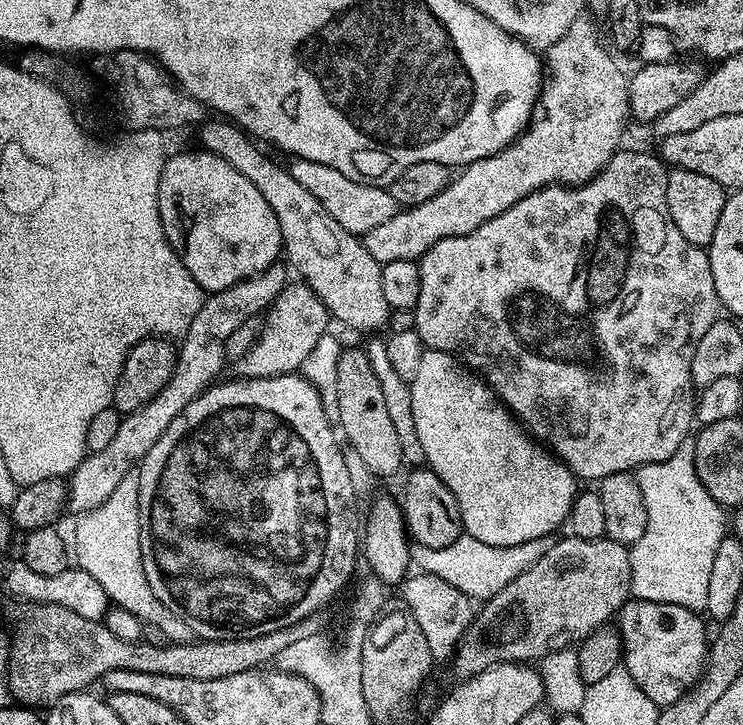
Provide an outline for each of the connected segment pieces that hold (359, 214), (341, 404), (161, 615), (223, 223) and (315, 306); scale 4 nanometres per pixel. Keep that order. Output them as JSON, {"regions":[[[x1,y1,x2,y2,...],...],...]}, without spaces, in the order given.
{"regions":[[[293,159,291,163,287,165,288,172,294,174,295,180,300,185,306,186,306,190,310,190,310,194,314,194,314,198,318,198,318,202,322,202,326,214,330,214,330,218,334,218,334,222,338,222,338,226,342,226,342,230,363,237,365,232,374,230,374,226,379,226,382,222,394,218,394,214,398,210,398,205,394,202,387,187,355,180,334,170,334,166,322,166,322,162]],[[345,347,340,353,338,362,338,390,336,391,336,401,338,402,338,428,343,439,354,450,358,450,358,455,362,457,362,462,371,470,373,477,392,476,404,464,402,445,398,443,398,434,394,430,394,425,389,417,388,408,377,376,373,367,370,366,370,358,363,347]],[[129,474,114,486,114,492,94,510,83,513,76,524,76,548,74,544,74,560,86,574,90,574,104,590,117,608,124,608,130,614,136,615,144,624,158,626,169,642,173,644,191,644,197,639,194,630,170,610,163,602,158,602,158,594,150,590,150,582,146,582,146,570,142,566,142,546,140,545,140,478]],[[195,151,165,159,158,182,158,214,182,266,211,294,265,272,281,259,284,243,278,218,254,182,212,152]],[[303,282,289,283,278,298,267,309,266,317,260,329,259,336,253,345,246,350,241,360,235,361,235,375,240,378,270,378,271,376,286,376,296,374,303,369,310,350,329,331,330,317,326,306,314,294,314,290]]]}

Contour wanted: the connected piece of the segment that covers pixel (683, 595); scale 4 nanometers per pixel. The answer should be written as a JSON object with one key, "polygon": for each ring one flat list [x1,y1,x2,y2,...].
{"polygon":[[684,441,672,455,672,459,643,464,635,469,637,482,642,482,640,489,646,498,646,534,631,545,632,582,637,600,649,600,659,604,677,604,686,606,692,612,703,613,706,609,706,589,710,587,710,570,714,567,714,553,724,540,725,509,702,486,694,466,694,443]]}

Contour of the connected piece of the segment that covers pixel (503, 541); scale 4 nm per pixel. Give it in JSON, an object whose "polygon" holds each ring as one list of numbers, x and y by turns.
{"polygon":[[430,348,422,354,418,375,410,383,414,430,418,430,418,439,422,441,424,464,454,494,467,535,486,546,509,548,552,536,555,528,567,521,578,491,578,477,525,431,492,387,468,365,448,352]]}

